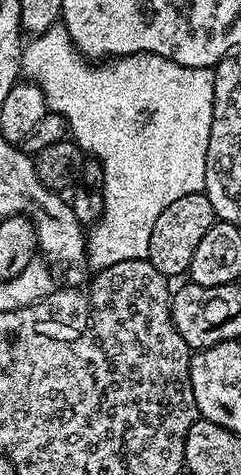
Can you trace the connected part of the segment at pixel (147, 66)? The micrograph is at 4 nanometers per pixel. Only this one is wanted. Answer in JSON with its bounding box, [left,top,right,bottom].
[21,25,215,272]

